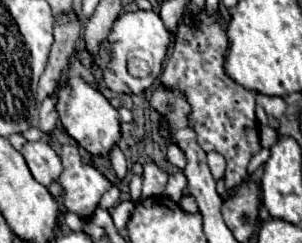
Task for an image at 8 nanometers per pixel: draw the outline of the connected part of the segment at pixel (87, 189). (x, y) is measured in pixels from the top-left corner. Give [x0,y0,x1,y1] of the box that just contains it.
[56,144,112,220]

